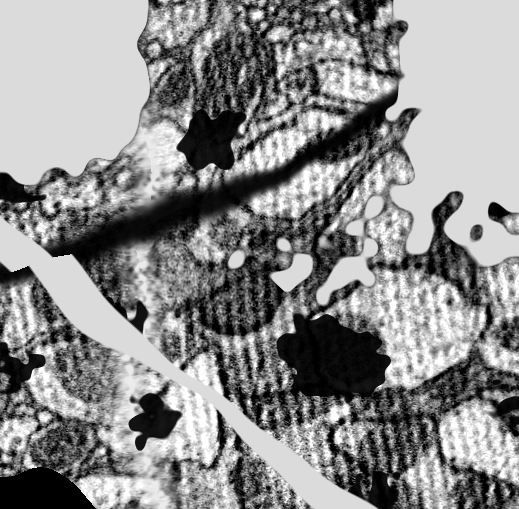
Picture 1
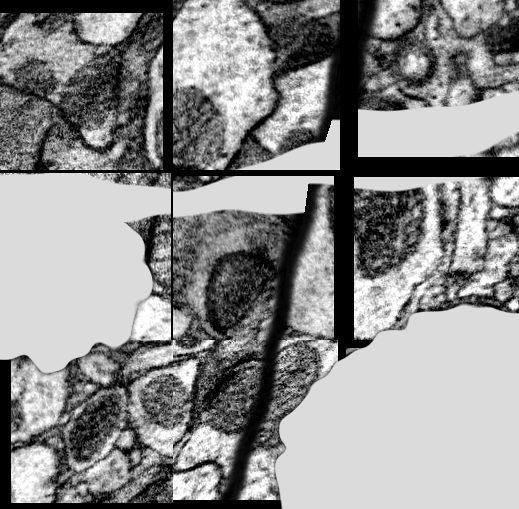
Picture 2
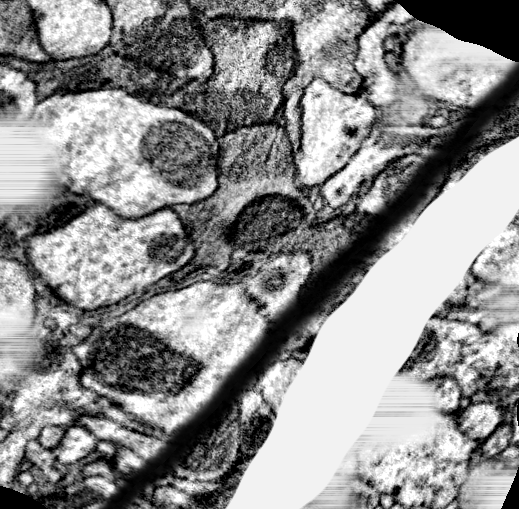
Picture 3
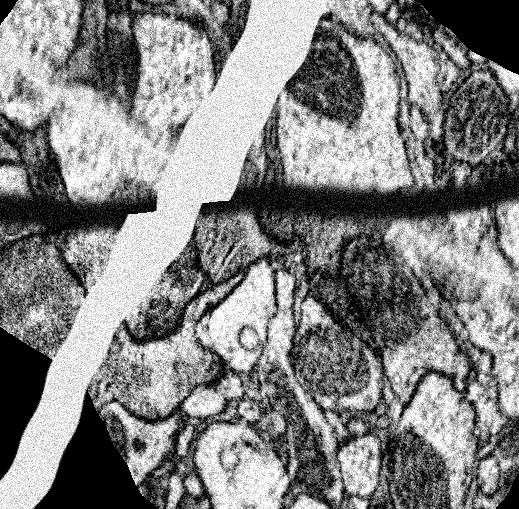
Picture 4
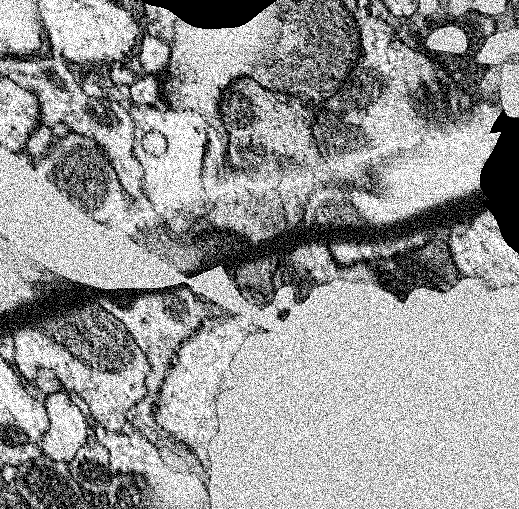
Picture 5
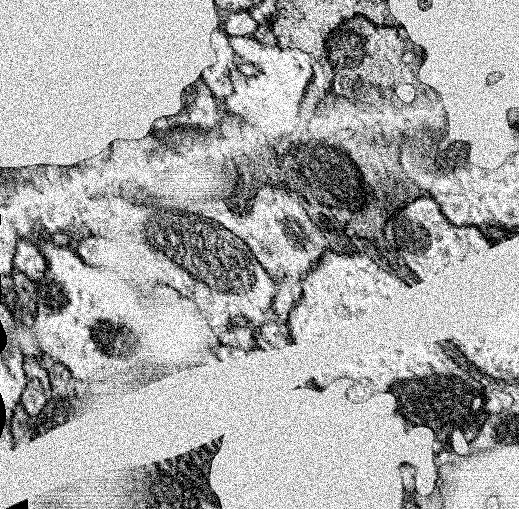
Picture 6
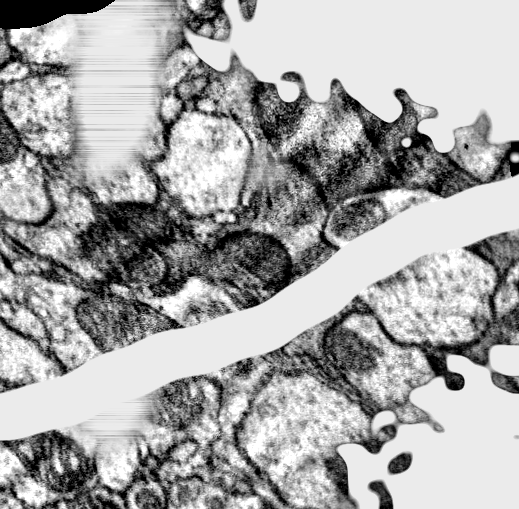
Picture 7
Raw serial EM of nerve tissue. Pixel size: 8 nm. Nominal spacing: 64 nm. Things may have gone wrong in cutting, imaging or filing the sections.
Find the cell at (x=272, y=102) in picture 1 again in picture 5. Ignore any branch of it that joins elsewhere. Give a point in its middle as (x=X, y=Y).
(x=172, y=460)

